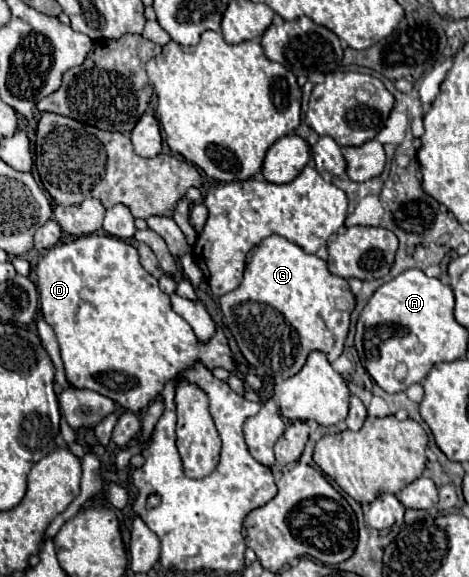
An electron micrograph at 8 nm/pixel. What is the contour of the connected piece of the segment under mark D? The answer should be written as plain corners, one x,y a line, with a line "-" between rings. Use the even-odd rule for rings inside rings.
93,233
71,243
59,243
39,259
35,275
39,305
43,309
45,321
57,335
67,381
77,389
97,391
113,399
119,407
135,413
137,409
145,409
161,393
169,379
189,369
195,361
201,361
209,369
235,369
223,331
217,329
209,343
199,343
189,323
171,309
171,301
159,289
157,279
145,273
141,267
137,249
125,241

